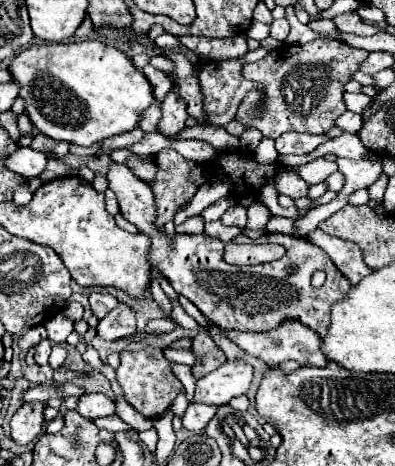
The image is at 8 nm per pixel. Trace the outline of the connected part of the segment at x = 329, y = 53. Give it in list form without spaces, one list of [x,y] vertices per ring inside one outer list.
[[[316,39],[306,45],[282,45],[270,51],[262,61],[244,63],[242,75],[248,81],[256,81],[266,87],[268,97],[268,113],[262,119],[250,117],[252,107],[262,99],[262,95],[252,89],[238,107],[236,121],[246,129],[254,127],[264,137],[276,139],[286,131],[304,131],[310,135],[324,135],[346,111],[344,103],[344,83],[350,81],[356,67],[366,59],[368,51],[356,49],[352,45],[332,41],[332,39]]]

